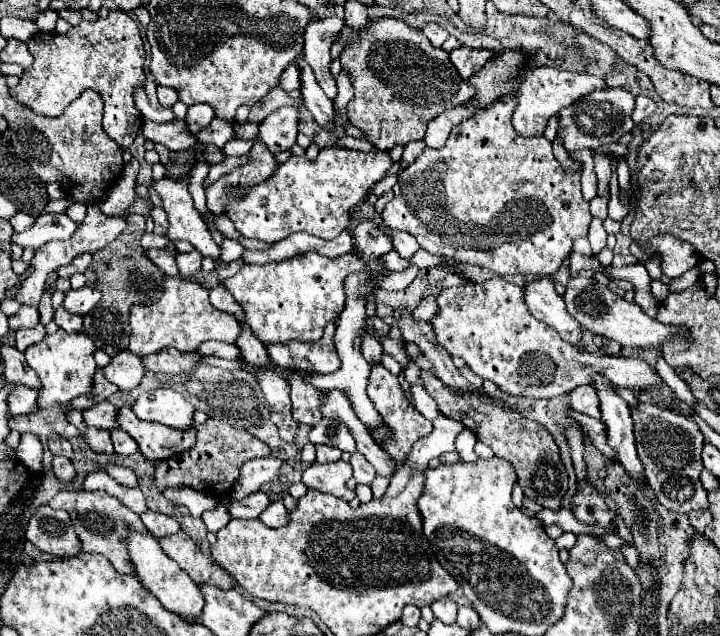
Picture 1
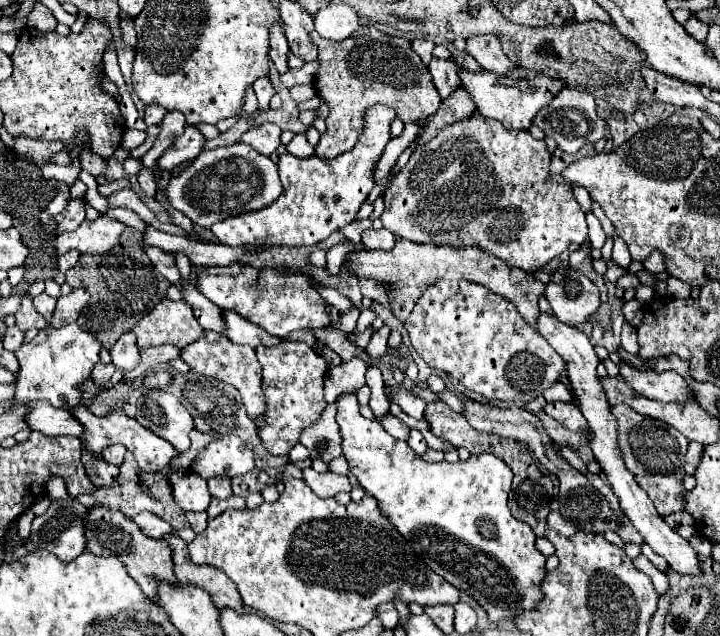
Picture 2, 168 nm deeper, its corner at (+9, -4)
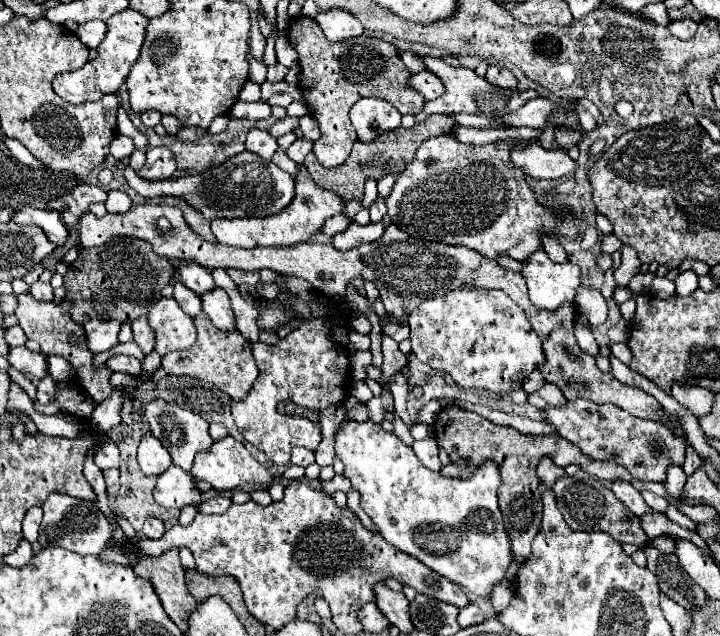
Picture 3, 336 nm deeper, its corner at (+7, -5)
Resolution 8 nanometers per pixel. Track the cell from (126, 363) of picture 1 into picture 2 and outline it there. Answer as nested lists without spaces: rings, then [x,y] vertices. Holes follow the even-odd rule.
[[[128,331],[124,333],[118,343],[110,349],[112,365],[120,371],[132,371],[140,363],[140,349],[136,347],[136,337]]]

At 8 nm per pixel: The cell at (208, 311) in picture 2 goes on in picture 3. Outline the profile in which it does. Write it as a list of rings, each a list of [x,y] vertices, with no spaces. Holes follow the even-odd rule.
[[[174,284],[174,300],[188,316],[196,316],[202,310],[202,304],[198,304],[198,294],[182,288],[182,284]]]

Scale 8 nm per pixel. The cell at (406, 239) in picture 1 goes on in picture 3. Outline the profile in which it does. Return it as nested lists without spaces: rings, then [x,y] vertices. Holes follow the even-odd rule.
[[[352,222],[344,232],[336,234],[332,238],[332,246],[346,252],[358,244],[364,244],[364,242],[376,242],[380,236],[384,234],[384,224],[378,222],[370,222],[368,226],[360,226],[358,222]]]

